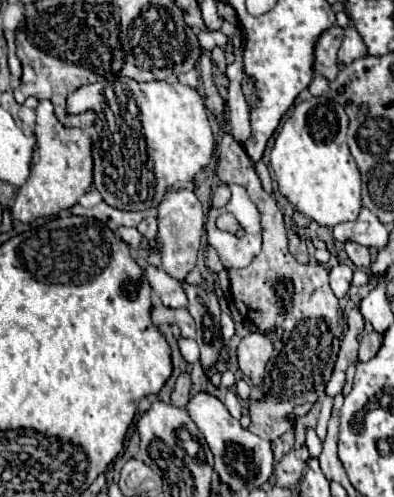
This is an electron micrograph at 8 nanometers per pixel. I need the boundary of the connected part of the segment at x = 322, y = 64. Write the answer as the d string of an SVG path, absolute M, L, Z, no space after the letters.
M333 25L323 35L317 39L315 45L315 61L313 69L319 71L323 77L333 81L337 77L337 49L341 47L343 41L343 27Z

